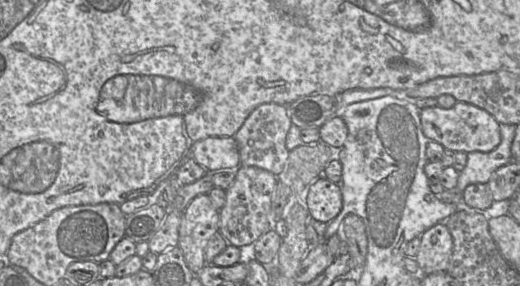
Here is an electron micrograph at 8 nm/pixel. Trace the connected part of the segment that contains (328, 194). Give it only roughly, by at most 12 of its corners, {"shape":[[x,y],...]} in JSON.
{"shape":[[320,176],[303,203],[310,218],[330,223],[342,209],[339,184]]}

